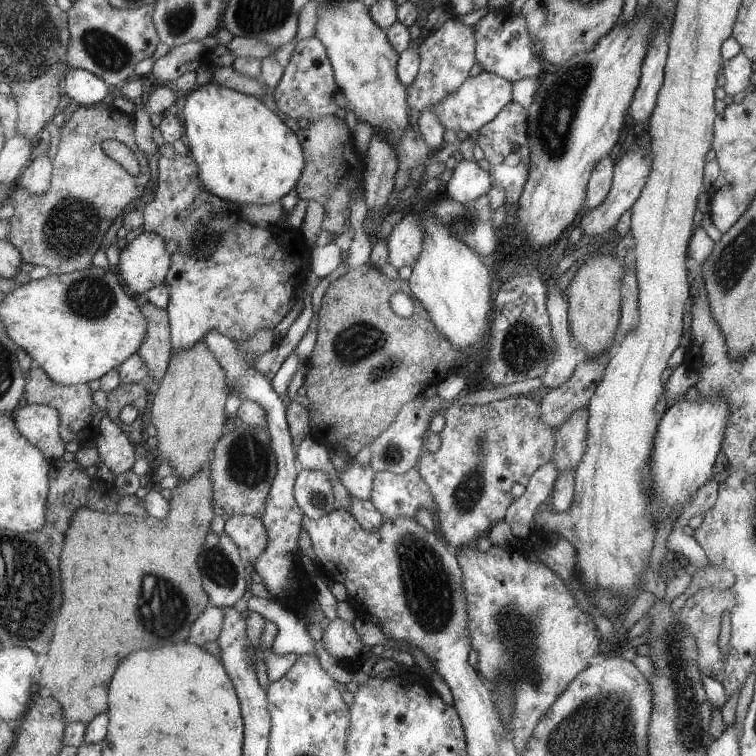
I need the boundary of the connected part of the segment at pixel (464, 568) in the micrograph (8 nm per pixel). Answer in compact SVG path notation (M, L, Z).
M533 526L530 535L526 539L516 539L515 543L508 545L505 548L499 548L495 545L491 545L488 551L479 551L475 546L473 548L464 548L455 550L454 553L459 560L459 565L461 568L461 573L463 573L463 587L466 592L466 604L469 606L468 620L469 620L469 632L472 637L472 648L477 651L477 673L481 676L482 680L485 682L491 682L491 684L496 683L499 677L505 677L514 686L514 710L512 711L512 716L510 717L510 728L512 728L510 734L512 735L512 740L515 742L516 751L521 754L525 749L526 745L529 744L530 737L533 736L533 730L536 728L536 724L540 722L541 718L549 712L553 703L556 702L557 698L566 690L569 683L584 670L585 667L589 665L589 658L598 652L599 634L595 632L595 626L591 622L591 618L581 612L575 604L575 600L569 596L567 592L567 586L563 584L563 580L557 577L549 568L543 565L541 562L535 562L529 560L535 549L541 550L548 542L548 534L545 533L540 527Z

